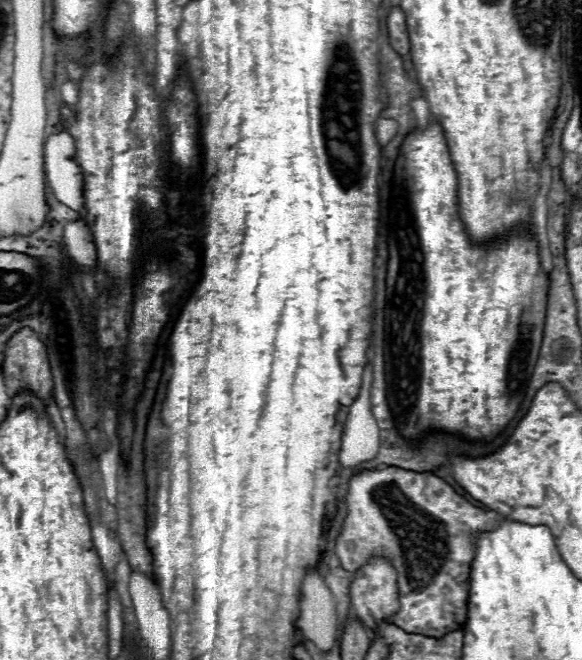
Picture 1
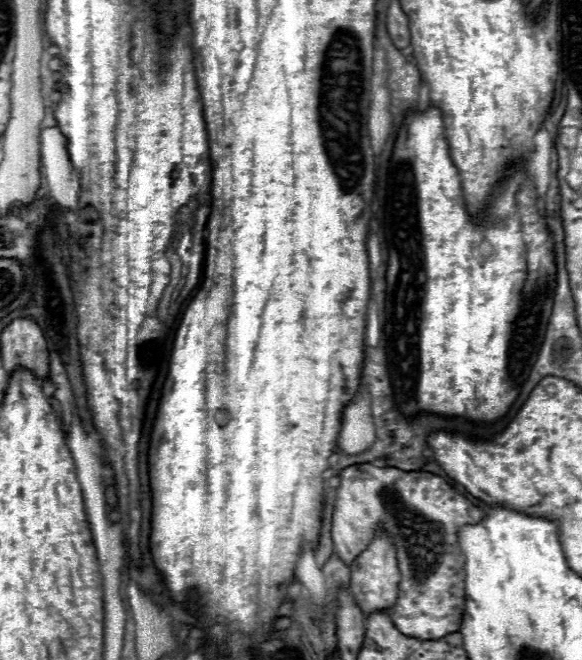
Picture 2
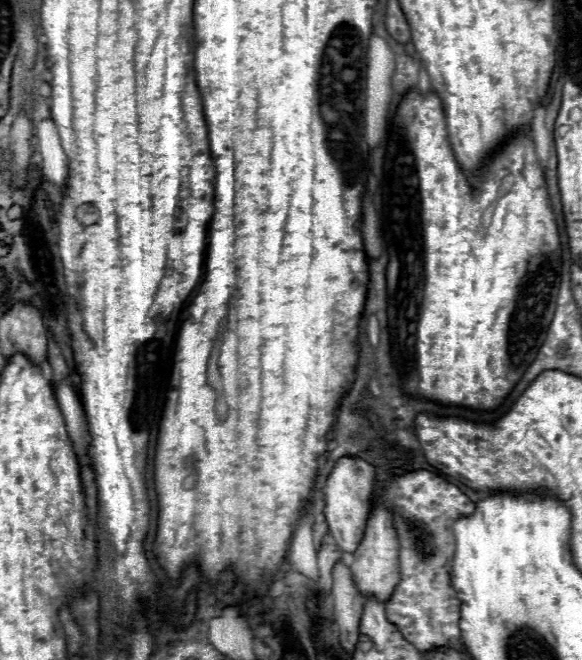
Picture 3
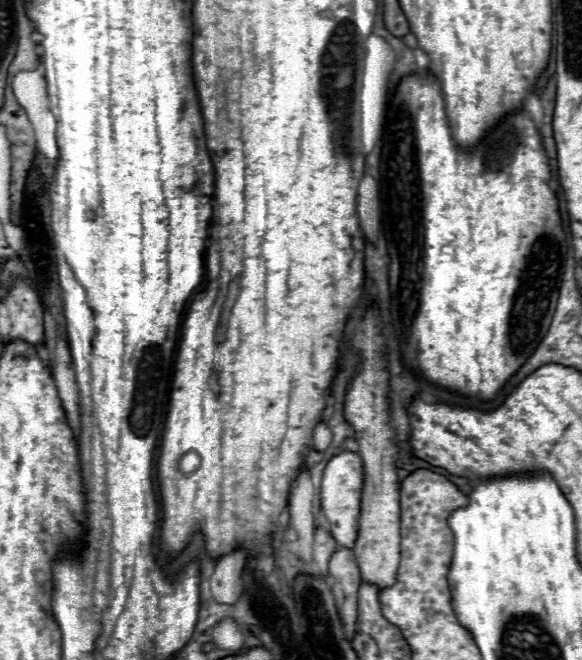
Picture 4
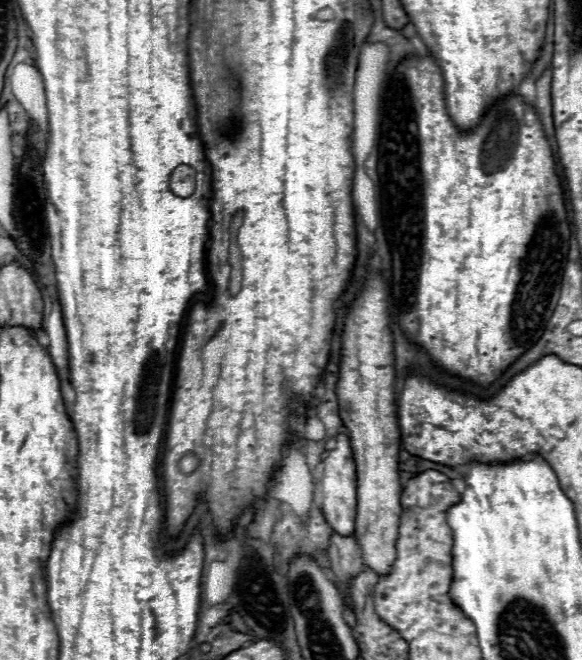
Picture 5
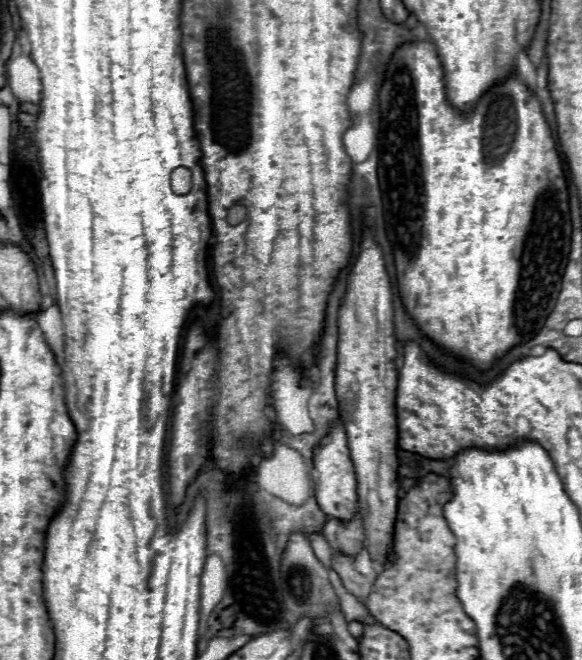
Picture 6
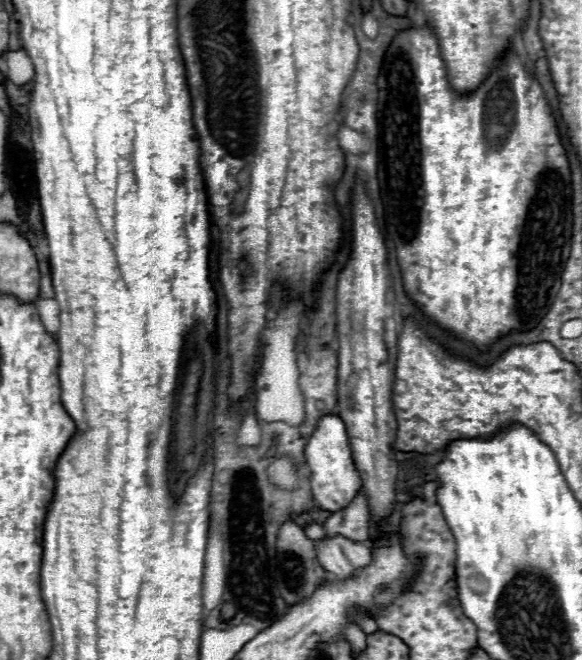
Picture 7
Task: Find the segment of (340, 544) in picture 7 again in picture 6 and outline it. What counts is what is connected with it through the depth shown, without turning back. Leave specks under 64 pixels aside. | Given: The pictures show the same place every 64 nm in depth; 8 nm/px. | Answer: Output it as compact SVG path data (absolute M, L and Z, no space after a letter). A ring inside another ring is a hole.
M362 550L356 562L352 562L346 556L334 556L332 568L338 572L338 576L342 578L342 584L348 588L348 592L352 592L360 602L366 602L366 598L372 592L372 584L376 580L374 562L370 560L368 552Z

